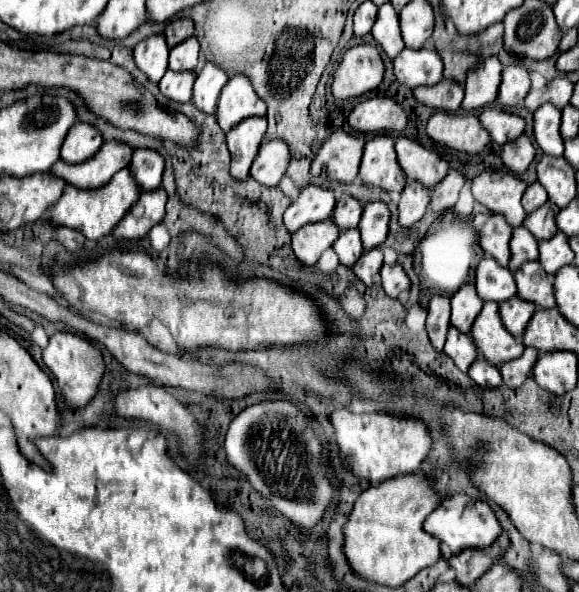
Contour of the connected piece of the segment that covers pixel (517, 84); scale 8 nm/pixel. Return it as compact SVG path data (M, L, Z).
M510 64L502 70L502 84L498 90L498 102L502 106L514 106L530 92L530 70L524 64Z

